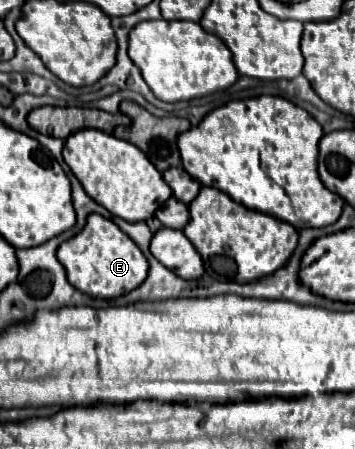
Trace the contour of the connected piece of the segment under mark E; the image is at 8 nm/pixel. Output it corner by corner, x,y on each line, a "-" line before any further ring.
89,214
85,228
57,248
57,258
67,270
71,286
93,298
115,298
131,292
147,278
149,268
137,244
101,214

